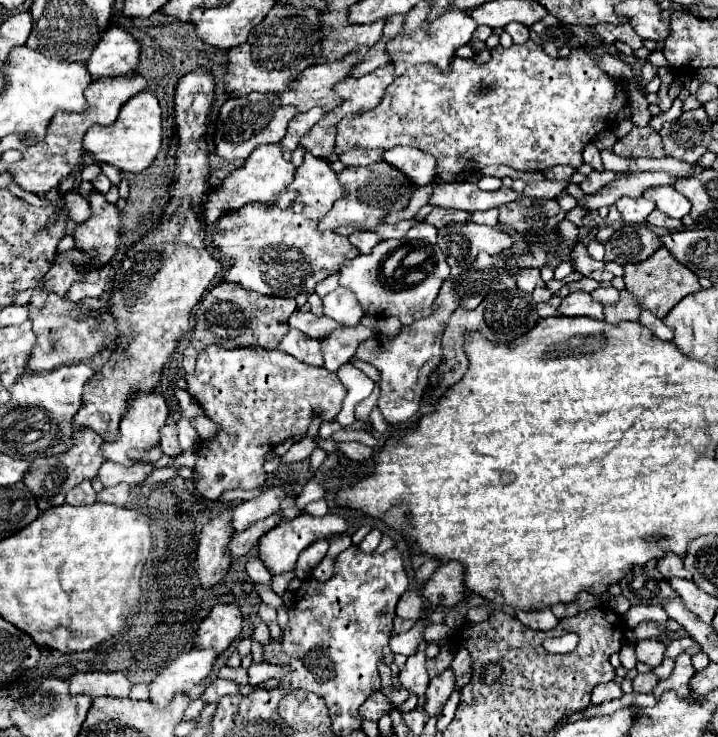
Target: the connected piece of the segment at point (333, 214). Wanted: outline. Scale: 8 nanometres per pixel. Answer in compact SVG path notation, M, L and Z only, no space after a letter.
M376 162L370 166L350 166L344 168L338 174L340 184L348 190L348 196L344 200L338 200L332 210L320 220L322 230L336 230L340 226L350 226L350 228L374 228L384 224L384 218L390 212L404 210L414 194L414 186L410 184L408 176L404 176L398 168L392 168L390 164Z

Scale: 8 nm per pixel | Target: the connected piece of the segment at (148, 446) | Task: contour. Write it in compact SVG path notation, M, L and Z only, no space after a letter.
M156 392L138 394L132 400L132 404L128 406L128 412L120 422L120 436L114 442L104 442L104 446L102 446L104 460L110 460L110 462L116 462L122 466L138 464L138 460L130 460L128 452L130 450L152 450L154 446L158 446L160 444L160 428L166 424L166 418L168 418L168 406L162 396L158 396Z

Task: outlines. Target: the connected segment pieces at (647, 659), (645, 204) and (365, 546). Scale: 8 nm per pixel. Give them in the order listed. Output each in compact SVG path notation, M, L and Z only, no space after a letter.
M656 638L642 640L642 642L636 644L636 660L654 668L664 660L664 650L666 650L664 642L660 642Z
M620 198L616 202L622 220L628 224L644 224L646 216L656 208L652 200L646 198Z
M374 528L374 530L372 530L372 532L370 532L362 542L360 542L358 548L360 548L362 552L366 552L366 554L368 554L368 552L374 552L376 546L380 544L380 538L382 538L382 532L380 532L378 528Z

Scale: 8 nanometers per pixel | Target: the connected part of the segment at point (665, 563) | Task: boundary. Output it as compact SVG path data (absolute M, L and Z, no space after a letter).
M666 554L660 562L658 562L658 570L664 578L674 578L674 574L688 574L688 570L682 564L680 556L674 554Z

